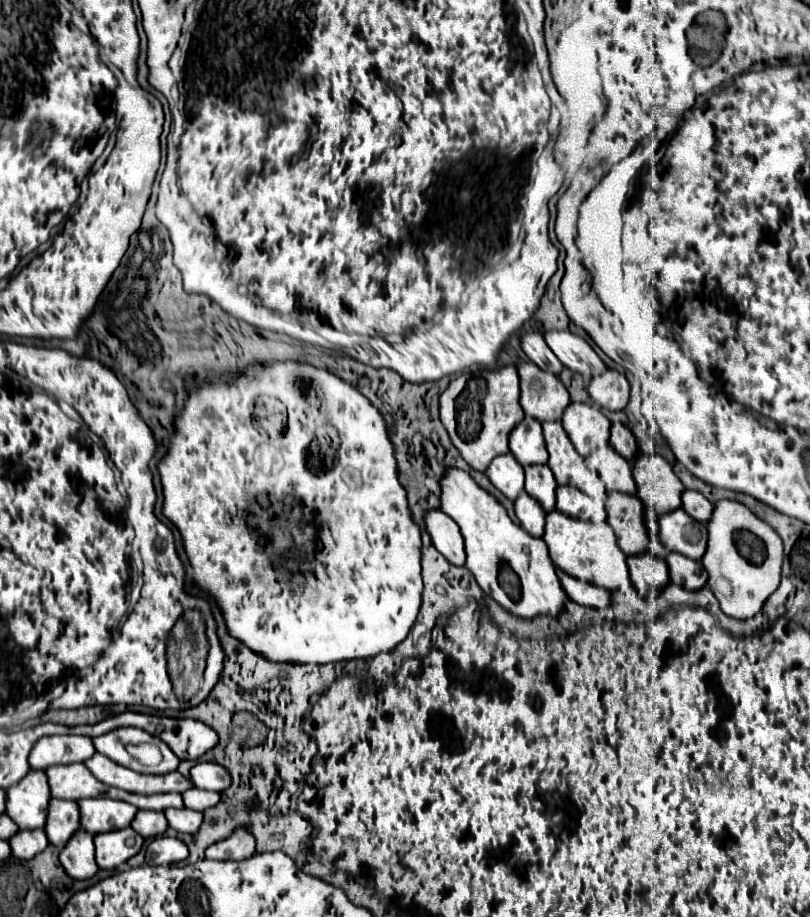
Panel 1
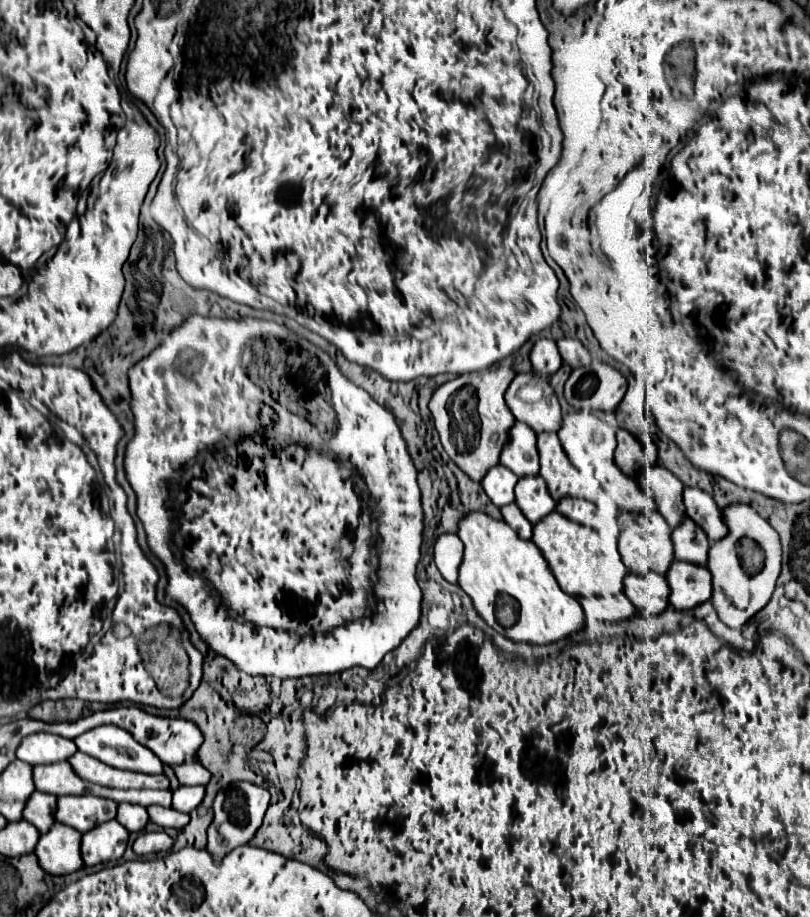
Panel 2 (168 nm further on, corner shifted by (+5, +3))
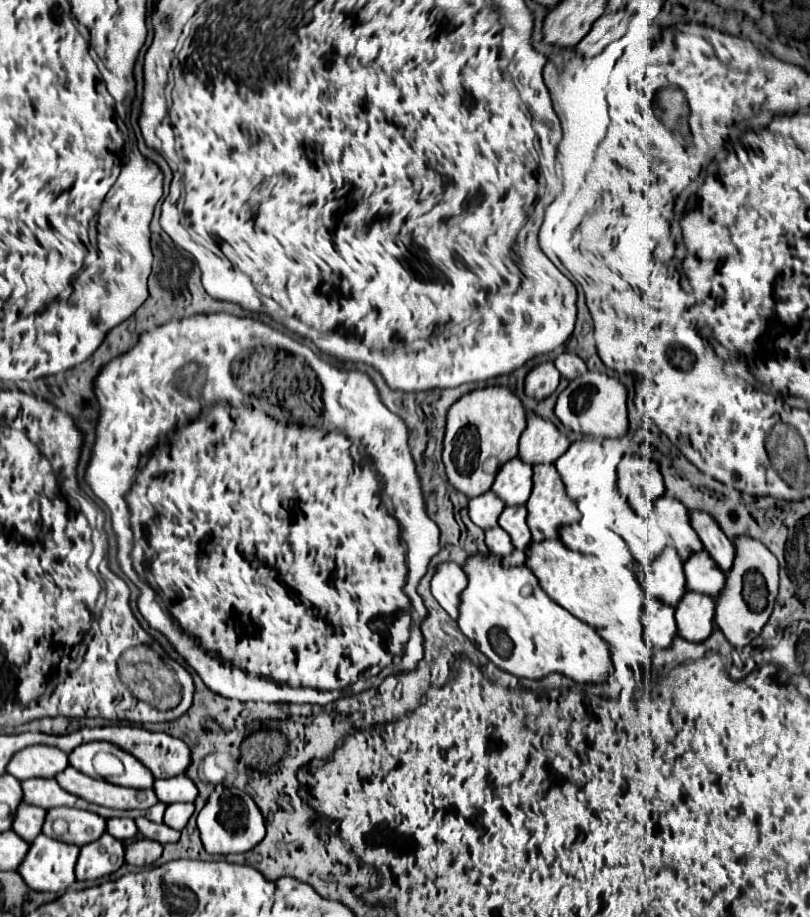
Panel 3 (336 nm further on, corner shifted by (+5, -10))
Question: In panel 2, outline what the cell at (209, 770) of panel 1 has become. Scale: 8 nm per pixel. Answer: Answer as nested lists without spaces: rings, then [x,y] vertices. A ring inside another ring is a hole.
[[[186,762],[186,764],[180,764],[174,768],[180,784],[184,786],[194,786],[194,784],[202,784],[206,786],[210,782],[210,772],[200,764],[200,762]]]

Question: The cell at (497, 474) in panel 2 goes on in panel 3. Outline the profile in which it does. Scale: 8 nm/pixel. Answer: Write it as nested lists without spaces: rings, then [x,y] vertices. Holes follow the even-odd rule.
[[[484,493],[480,497],[470,499],[468,517],[470,517],[470,521],[474,521],[474,525],[478,525],[480,529],[486,531],[486,529],[496,527],[502,509],[504,509],[504,505],[502,505],[502,501],[498,501],[498,497],[494,497],[494,493]]]

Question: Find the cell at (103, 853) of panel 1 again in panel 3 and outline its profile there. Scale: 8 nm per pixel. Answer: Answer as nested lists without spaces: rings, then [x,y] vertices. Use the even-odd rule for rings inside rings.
[[[104,833],[100,839],[84,845],[76,863],[76,879],[102,879],[124,865],[124,847],[118,839]]]

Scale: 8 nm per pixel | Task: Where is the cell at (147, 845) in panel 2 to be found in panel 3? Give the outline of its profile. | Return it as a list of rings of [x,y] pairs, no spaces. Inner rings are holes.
[[[140,839],[140,841],[126,845],[124,853],[126,853],[124,855],[126,863],[136,865],[136,867],[144,867],[144,865],[152,865],[156,859],[160,859],[162,845],[152,839]]]

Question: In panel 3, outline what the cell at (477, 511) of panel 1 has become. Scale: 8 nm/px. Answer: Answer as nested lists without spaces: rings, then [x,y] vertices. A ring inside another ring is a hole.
[[[474,555],[466,561],[464,571],[468,575],[468,587],[462,593],[462,605],[460,605],[460,617],[458,617],[458,627],[460,631],[472,641],[476,643],[476,647],[502,671],[516,675],[516,677],[524,677],[524,679],[542,679],[550,673],[560,673],[566,675],[572,681],[578,683],[608,683],[614,667],[612,667],[612,659],[610,659],[610,647],[608,643],[598,635],[598,631],[590,625],[586,625],[584,621],[580,621],[578,617],[574,617],[572,613],[568,613],[566,609],[562,609],[556,603],[550,603],[550,599],[546,597],[546,593],[542,593],[542,589],[538,589],[538,581],[536,577],[530,573],[530,569],[526,565],[518,565],[518,567],[502,567],[498,565],[500,557],[480,557]],[[490,629],[502,629],[514,643],[514,651],[510,659],[502,659],[494,653],[494,649],[490,647],[488,641],[488,631]]]

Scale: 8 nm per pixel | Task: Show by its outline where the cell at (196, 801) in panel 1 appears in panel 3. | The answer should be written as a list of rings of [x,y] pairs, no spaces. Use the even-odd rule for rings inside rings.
[[[172,803],[166,807],[164,823],[176,831],[182,831],[194,813],[194,803]]]

